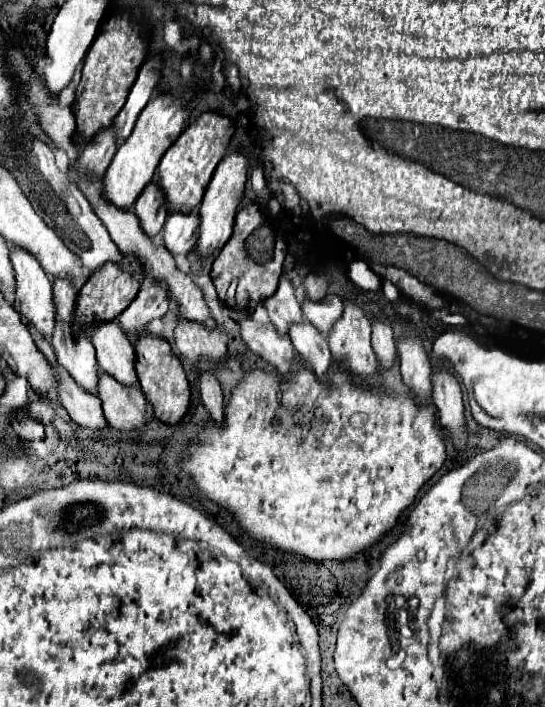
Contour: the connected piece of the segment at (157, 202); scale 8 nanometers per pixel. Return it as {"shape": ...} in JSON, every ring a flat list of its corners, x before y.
{"shape":[[148,184,142,194,138,196,136,204,134,204,134,214,140,220,140,228,146,236,156,236,168,216,166,204,164,204,164,196,160,192,160,188,156,188,156,184]]}

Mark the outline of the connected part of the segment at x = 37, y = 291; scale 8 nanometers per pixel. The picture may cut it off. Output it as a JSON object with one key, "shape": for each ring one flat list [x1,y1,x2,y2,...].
{"shape":[[16,248,16,250,12,250,10,260,12,260,14,272,16,272,16,300,12,306,24,320,28,320,28,324,32,328,36,328,36,332,40,332,40,336,46,336,46,340,50,342,54,320,56,320,56,306,54,306,54,298,52,298,52,282,46,276,46,272,42,272,38,260,30,252]]}

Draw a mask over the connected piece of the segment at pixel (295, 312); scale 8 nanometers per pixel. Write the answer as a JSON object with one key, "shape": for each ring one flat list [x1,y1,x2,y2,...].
{"shape":[[286,278,280,280,276,294,264,300,264,306,268,310,274,328,284,334,288,334,288,324,300,324,302,320,300,302,296,300,294,288]]}

